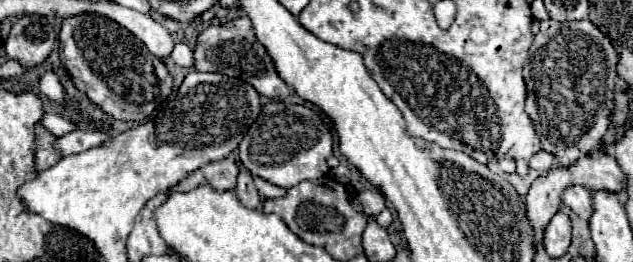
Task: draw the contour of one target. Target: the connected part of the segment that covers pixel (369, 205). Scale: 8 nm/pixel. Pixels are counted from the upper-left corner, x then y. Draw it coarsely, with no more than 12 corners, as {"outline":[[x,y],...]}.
{"outline":[[379,190],[359,192],[365,214],[377,216],[385,208]]}

